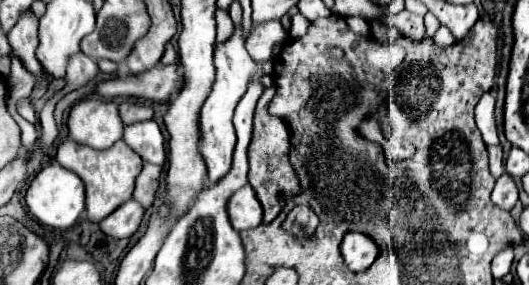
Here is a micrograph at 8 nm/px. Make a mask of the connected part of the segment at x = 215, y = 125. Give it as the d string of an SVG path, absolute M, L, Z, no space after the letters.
M242 23L234 25L234 33L226 43L216 45L214 53L214 65L216 65L216 87L212 87L212 95L206 99L202 111L200 111L200 131L202 131L202 149L204 149L204 161L208 165L208 183L216 185L222 177L228 175L232 167L232 155L236 147L236 133L232 125L232 113L240 97L246 93L248 81L254 73L260 69L266 73L272 73L272 63L256 65L252 57L248 55L244 47L244 29Z

